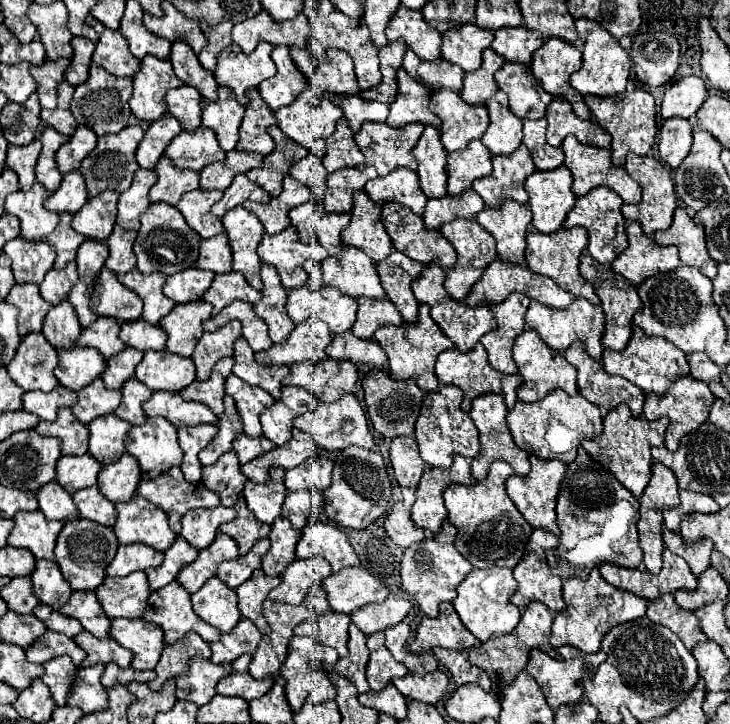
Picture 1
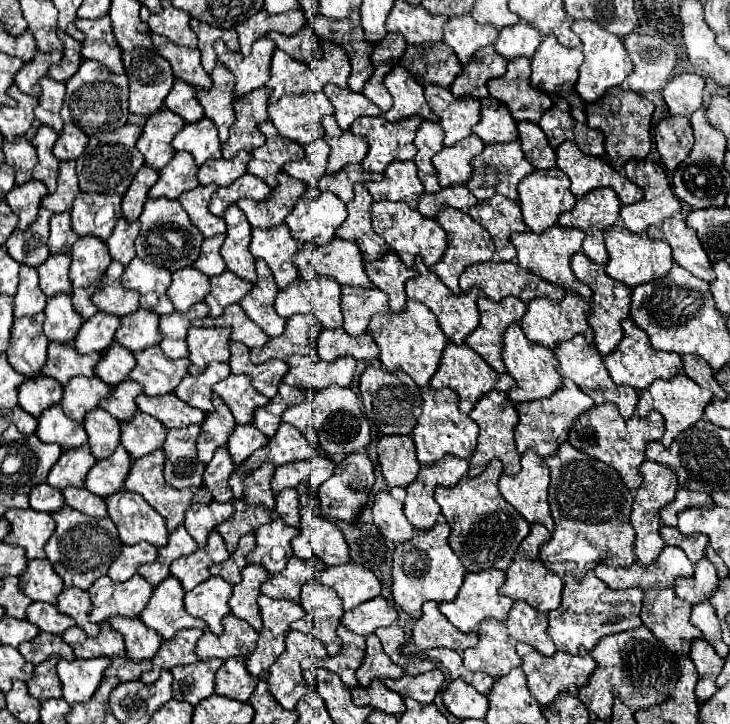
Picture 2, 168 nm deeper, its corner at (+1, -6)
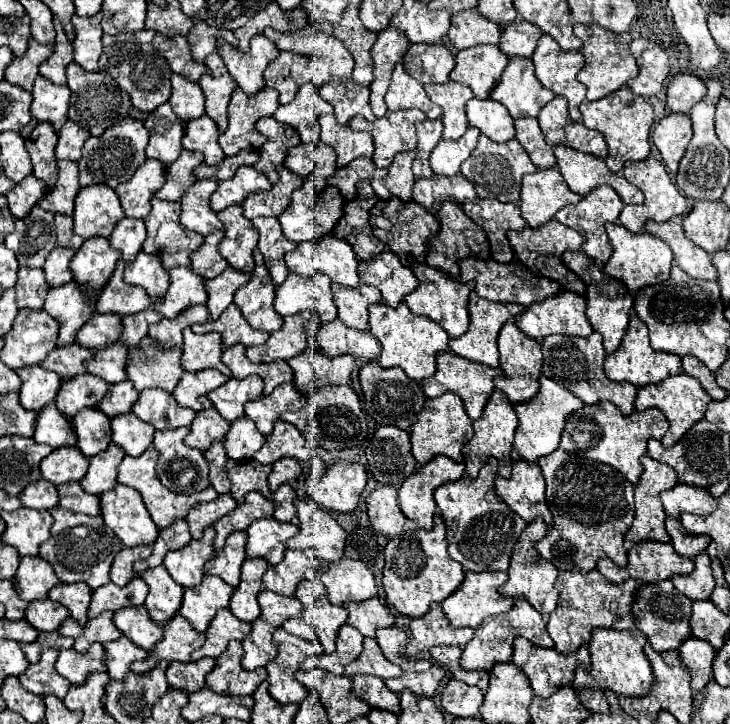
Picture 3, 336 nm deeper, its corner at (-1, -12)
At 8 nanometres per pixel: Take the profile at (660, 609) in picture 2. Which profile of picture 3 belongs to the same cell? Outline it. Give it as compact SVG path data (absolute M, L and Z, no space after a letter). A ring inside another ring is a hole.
M662 580L656 584L642 584L636 594L634 594L634 604L632 604L632 614L636 620L636 628L648 638L648 644L656 652L664 650L676 650L684 638L690 636L690 606L692 602L676 592L672 580Z

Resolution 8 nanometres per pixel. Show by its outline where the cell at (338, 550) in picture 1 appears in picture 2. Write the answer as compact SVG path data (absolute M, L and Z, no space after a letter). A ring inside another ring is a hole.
M306 506L301 508L300 516L300 534L292 540L294 556L302 560L318 556L326 566L340 566L350 562L350 548L332 520L316 516Z

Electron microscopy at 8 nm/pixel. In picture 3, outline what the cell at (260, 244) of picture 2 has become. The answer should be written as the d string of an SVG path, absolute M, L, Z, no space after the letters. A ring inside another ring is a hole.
M258 216L254 222L254 228L258 230L260 234L260 240L258 240L258 248L264 256L264 264L274 280L274 284L282 284L288 276L288 266L284 262L284 254L294 250L296 244L290 242L284 234L282 234L282 228L280 228L280 222L278 218L264 218L264 216Z

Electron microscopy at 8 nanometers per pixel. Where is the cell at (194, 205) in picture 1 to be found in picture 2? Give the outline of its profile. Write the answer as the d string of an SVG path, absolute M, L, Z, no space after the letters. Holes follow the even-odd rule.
M198 186L194 190L190 190L188 194L182 194L180 204L182 208L188 212L192 224L202 232L204 238L212 238L216 234L224 234L226 232L226 222L224 218L214 218L208 212L212 194L216 192L218 186Z

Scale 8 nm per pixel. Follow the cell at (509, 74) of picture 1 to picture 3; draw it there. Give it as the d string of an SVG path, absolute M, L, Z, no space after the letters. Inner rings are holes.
M512 58L490 98L504 104L512 118L536 118L540 108L554 100L554 92L540 84L530 58Z

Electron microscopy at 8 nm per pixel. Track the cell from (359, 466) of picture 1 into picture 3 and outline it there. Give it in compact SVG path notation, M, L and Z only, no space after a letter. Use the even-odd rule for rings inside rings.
M336 462L322 474L312 496L326 510L352 512L360 500L366 480L368 474L362 464Z

